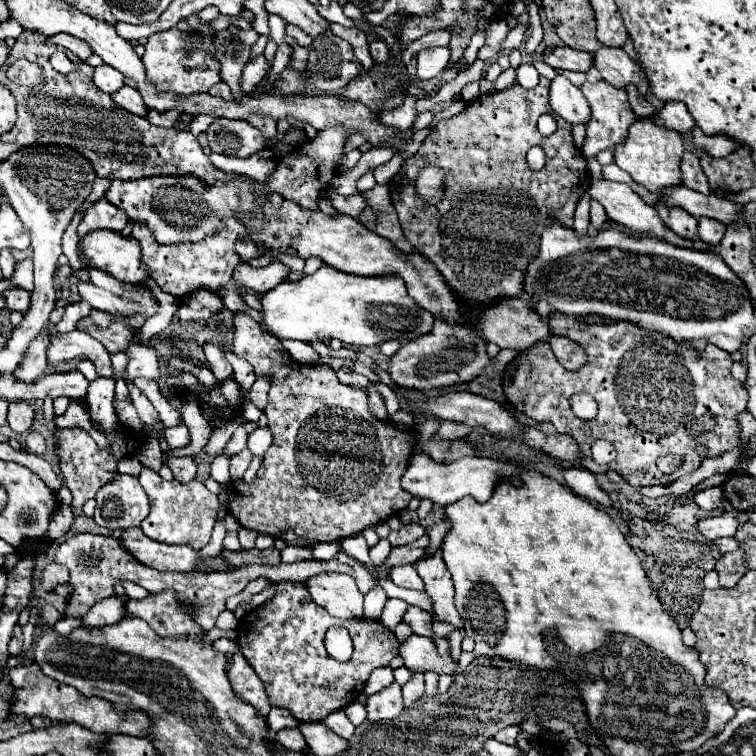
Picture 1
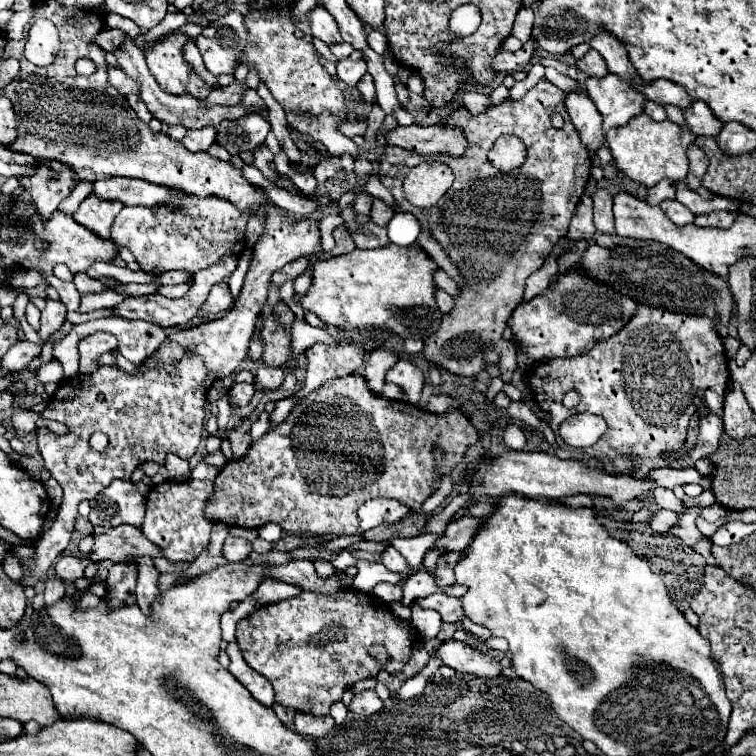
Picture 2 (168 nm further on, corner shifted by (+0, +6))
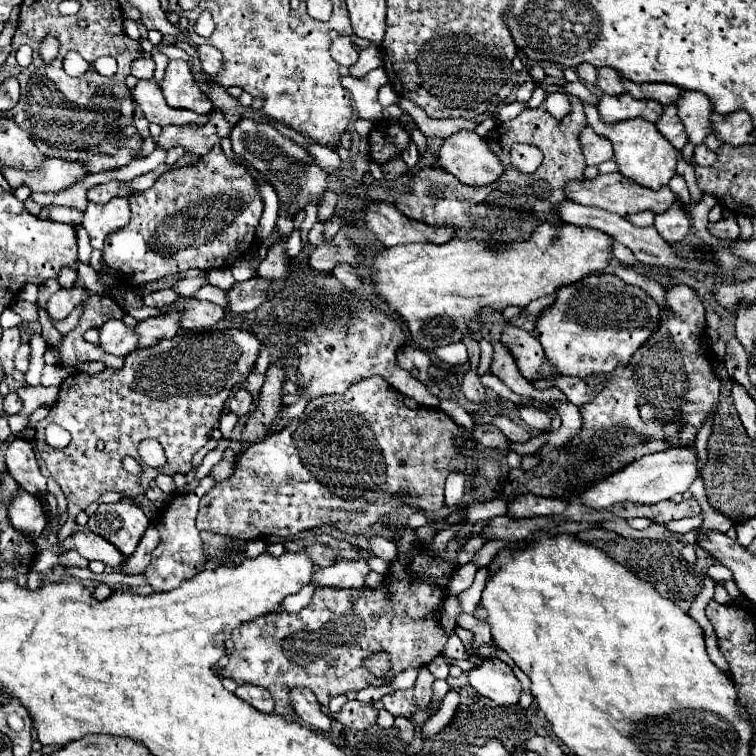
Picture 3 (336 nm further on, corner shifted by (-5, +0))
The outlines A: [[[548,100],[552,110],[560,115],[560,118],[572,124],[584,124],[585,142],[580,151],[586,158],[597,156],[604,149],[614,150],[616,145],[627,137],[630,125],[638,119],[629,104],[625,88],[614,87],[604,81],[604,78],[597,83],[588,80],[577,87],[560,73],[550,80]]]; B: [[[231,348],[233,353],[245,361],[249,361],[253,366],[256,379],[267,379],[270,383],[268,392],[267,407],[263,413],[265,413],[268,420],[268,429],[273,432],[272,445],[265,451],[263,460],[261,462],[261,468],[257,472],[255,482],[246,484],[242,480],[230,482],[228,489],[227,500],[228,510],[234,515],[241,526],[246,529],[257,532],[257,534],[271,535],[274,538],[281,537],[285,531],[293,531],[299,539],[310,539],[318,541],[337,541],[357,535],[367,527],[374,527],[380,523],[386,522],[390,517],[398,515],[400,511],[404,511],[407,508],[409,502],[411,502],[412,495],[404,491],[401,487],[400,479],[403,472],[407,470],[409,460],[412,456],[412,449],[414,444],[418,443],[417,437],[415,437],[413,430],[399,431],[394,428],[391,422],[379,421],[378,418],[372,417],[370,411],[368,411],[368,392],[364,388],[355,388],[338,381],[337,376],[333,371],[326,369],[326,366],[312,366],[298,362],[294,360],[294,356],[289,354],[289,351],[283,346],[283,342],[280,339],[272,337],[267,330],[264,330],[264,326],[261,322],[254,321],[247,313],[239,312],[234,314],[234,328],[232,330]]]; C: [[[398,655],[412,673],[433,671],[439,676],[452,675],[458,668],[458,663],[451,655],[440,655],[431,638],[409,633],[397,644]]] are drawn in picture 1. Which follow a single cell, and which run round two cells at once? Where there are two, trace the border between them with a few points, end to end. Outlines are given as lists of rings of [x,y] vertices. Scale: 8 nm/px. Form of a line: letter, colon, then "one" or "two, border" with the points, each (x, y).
A: two, border (580, 87), (590, 108), (589, 116), (583, 123)
B: one
C: one

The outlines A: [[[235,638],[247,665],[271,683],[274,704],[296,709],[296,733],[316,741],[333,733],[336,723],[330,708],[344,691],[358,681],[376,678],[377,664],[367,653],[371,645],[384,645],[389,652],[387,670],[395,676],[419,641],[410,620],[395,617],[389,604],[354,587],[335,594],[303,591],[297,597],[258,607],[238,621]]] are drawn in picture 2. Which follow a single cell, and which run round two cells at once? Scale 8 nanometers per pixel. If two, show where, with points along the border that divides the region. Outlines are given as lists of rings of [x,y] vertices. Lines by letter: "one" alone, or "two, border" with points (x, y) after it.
A: two, border (297, 712), (303, 710), (318, 715), (329, 714)

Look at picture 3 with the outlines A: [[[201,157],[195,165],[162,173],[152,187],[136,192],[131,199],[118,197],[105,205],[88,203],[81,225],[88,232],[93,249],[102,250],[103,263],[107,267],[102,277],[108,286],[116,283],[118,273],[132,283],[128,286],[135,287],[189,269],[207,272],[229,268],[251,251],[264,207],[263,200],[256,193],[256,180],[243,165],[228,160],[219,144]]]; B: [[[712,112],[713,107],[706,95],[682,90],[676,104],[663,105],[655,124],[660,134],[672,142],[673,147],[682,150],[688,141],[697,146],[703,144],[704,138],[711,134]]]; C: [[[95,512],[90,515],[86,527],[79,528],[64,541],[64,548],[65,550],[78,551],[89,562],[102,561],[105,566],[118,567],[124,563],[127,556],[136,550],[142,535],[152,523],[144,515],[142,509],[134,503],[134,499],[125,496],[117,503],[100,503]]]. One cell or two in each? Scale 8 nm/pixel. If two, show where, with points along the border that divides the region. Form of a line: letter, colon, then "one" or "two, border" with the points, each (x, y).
A: two, border (128, 200), (129, 220), (105, 239), (102, 249)
B: two, border (675, 104), (676, 114), (684, 127), (688, 140)
C: two, border (86, 527), (109, 540), (126, 556)

